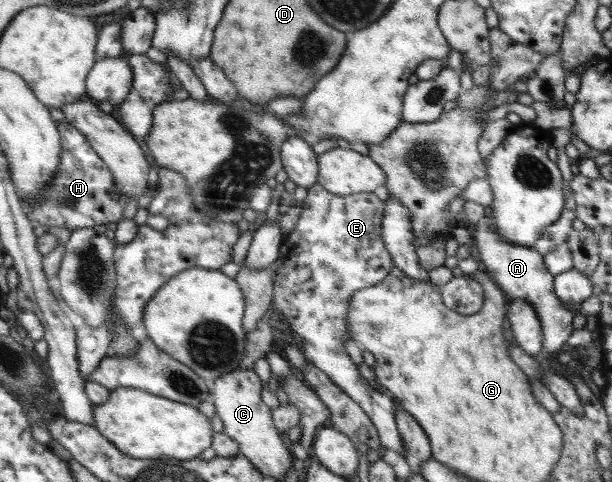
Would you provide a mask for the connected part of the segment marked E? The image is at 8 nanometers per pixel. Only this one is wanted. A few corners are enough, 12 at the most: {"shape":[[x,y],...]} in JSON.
{"shape":[[315,183],[270,264],[299,351],[404,456],[395,402],[344,342],[395,267],[378,192]]}

